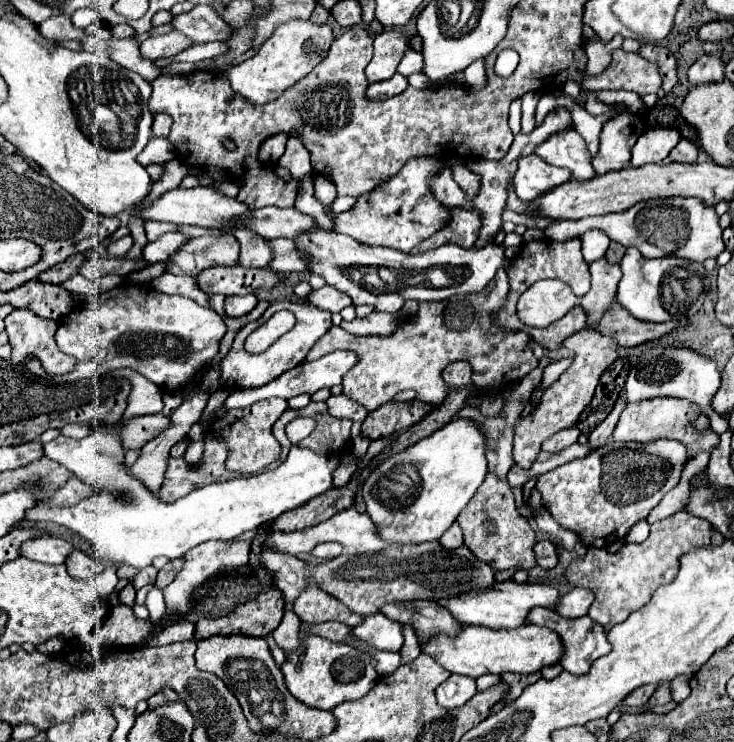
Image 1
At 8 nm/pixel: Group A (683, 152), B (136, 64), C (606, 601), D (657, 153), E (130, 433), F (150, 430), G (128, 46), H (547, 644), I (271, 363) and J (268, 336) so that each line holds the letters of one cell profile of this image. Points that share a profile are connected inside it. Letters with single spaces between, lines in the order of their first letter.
A
B G
C
D
E F
H
I
J

